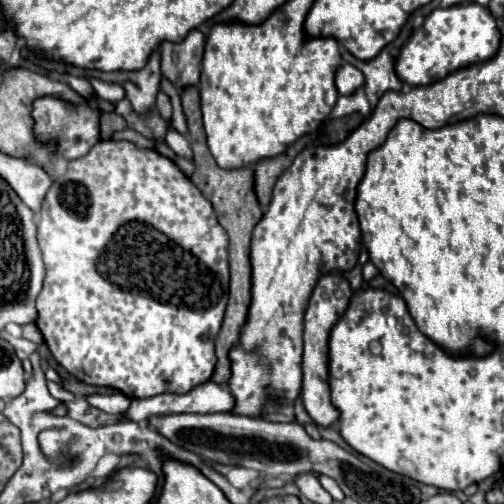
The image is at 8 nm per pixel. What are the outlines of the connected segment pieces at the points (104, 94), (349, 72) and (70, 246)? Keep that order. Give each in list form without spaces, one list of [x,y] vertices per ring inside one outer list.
[[[90,78],[90,84],[98,92],[98,96],[108,100],[108,102],[118,102],[124,98],[124,88],[118,84],[108,84],[108,82],[102,82],[98,78]]]
[[[344,64],[344,66],[338,68],[338,72],[336,72],[336,88],[338,88],[340,94],[354,94],[362,84],[364,84],[364,76],[356,66]]]
[[[102,140],[98,142],[86,156],[78,160],[70,160],[66,172],[56,178],[42,202],[40,224],[38,224],[38,244],[42,250],[42,258],[46,264],[46,278],[42,292],[36,300],[36,326],[40,328],[52,356],[60,362],[64,370],[68,370],[74,378],[94,386],[110,386],[124,392],[128,398],[150,398],[158,394],[186,394],[192,388],[210,380],[216,354],[214,342],[218,338],[224,310],[228,302],[228,287],[230,280],[228,265],[228,236],[224,228],[218,224],[212,204],[202,196],[202,192],[190,182],[188,176],[166,156],[156,150],[136,148],[132,142],[116,142]]]

